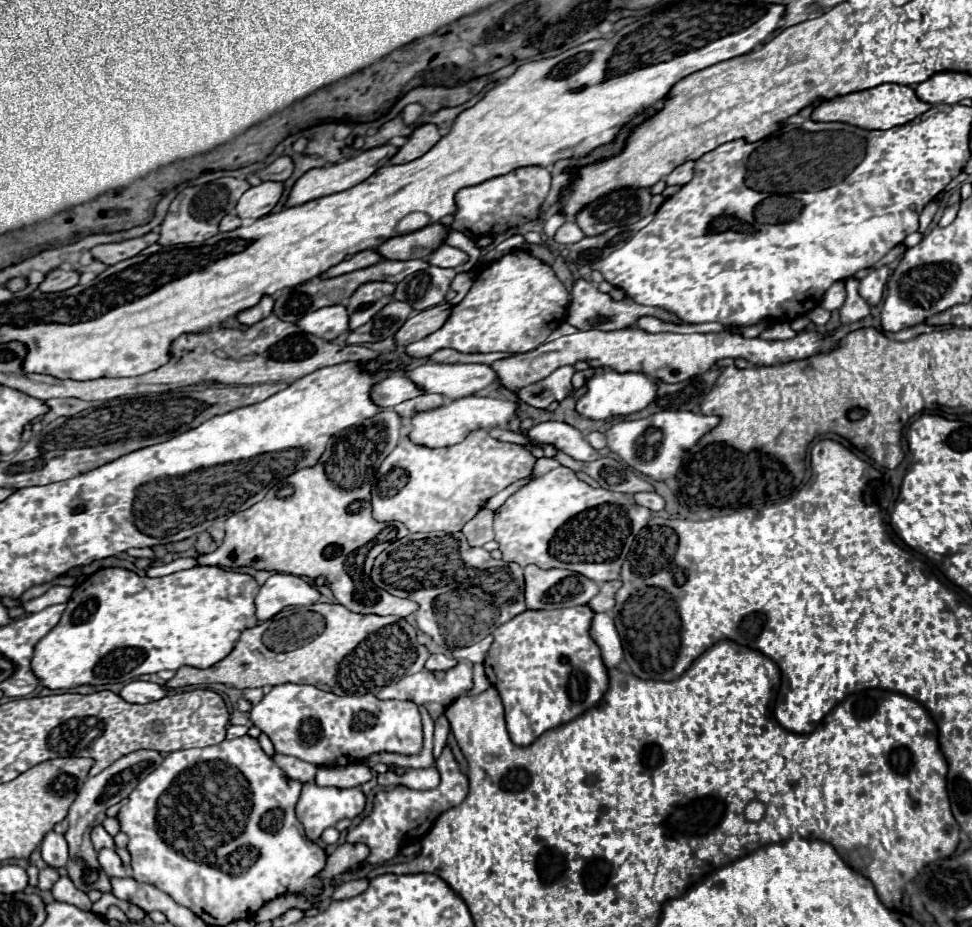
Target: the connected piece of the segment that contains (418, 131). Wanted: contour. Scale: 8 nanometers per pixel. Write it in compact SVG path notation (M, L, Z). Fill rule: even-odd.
M426 123L426 125L420 125L412 131L412 135L408 137L406 145L402 145L398 149L398 153L390 159L390 163L408 163L412 159L418 159L420 155L424 155L428 149L432 149L438 141L440 141L440 131L436 125L432 123Z

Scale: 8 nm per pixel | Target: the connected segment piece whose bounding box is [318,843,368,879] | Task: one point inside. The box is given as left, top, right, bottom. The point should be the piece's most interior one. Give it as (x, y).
(345, 856)

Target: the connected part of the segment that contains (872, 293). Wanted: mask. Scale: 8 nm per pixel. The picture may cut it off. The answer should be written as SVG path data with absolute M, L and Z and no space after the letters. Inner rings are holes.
M888 267L874 269L870 275L866 275L860 281L860 295L866 299L866 303L878 305L882 301L886 281L888 281Z

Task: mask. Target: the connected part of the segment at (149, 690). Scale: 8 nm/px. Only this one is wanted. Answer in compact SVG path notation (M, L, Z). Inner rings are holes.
M130 681L128 685L122 687L120 697L126 699L128 703L150 703L156 699L162 699L166 695L166 691L150 681Z

